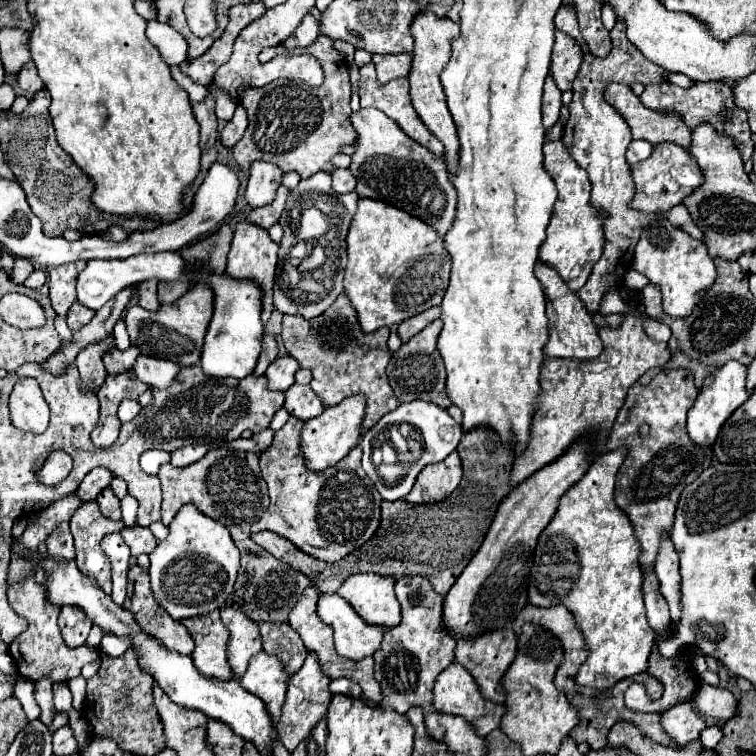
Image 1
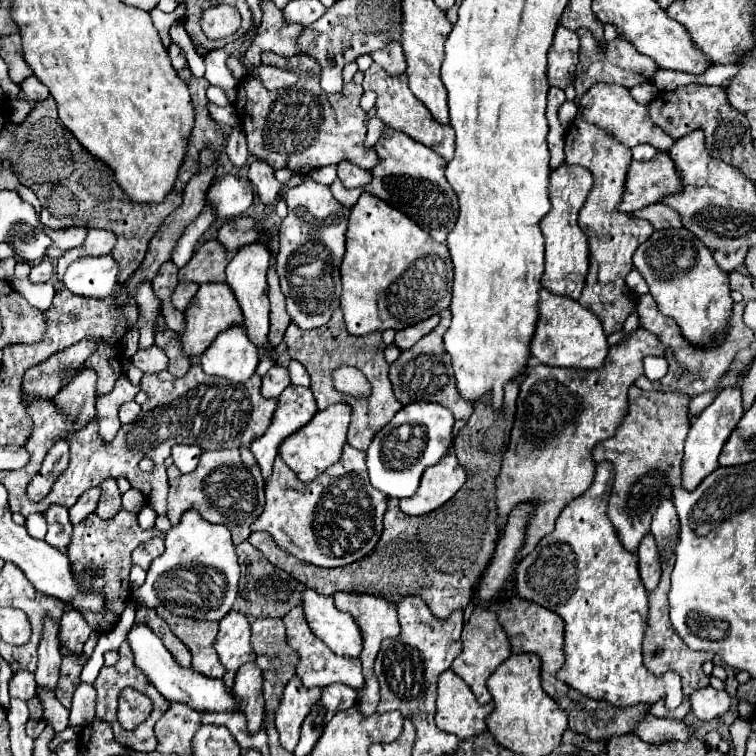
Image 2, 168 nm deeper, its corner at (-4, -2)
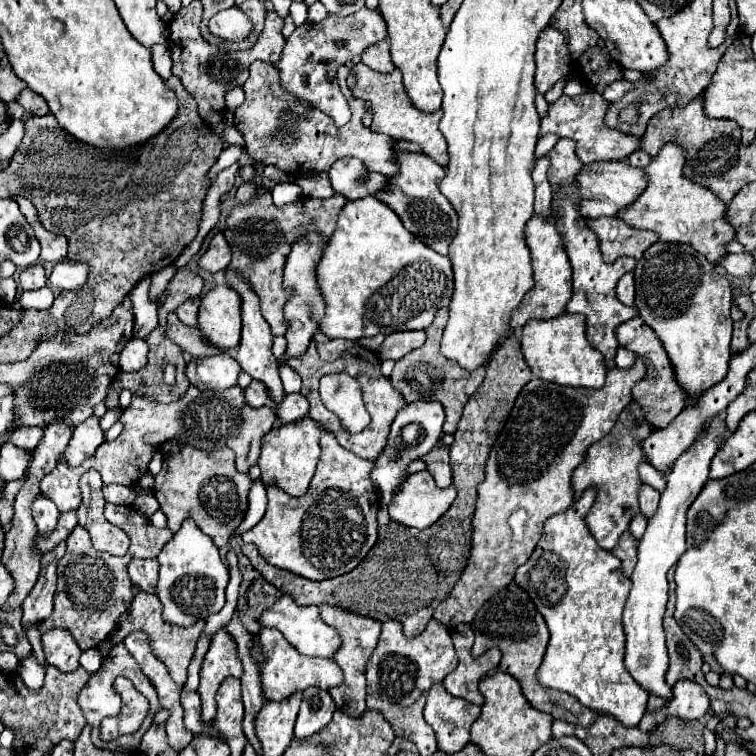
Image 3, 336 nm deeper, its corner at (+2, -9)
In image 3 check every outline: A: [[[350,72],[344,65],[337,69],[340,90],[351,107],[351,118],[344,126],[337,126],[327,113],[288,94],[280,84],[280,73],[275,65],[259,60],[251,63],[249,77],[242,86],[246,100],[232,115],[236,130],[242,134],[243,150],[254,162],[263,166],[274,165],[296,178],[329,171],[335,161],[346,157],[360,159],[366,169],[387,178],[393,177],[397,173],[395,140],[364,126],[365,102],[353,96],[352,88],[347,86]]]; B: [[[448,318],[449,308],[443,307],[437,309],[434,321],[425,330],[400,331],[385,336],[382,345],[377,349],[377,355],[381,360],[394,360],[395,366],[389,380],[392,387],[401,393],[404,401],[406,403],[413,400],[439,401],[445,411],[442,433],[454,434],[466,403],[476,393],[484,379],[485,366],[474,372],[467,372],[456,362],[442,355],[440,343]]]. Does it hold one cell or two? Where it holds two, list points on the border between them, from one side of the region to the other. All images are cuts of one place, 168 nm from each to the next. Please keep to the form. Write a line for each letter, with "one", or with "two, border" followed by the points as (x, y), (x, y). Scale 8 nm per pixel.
A: one
B: two, border (425, 330), (426, 338), (423, 343), (395, 362)

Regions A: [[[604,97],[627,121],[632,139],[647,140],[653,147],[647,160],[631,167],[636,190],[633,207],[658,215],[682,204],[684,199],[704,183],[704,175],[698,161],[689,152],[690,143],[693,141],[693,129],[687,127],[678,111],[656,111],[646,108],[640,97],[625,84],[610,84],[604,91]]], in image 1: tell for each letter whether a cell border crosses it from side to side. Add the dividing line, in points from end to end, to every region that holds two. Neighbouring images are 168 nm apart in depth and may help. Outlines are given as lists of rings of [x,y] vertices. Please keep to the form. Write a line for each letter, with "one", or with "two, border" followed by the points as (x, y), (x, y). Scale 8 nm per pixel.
A: two, border (653, 147), (664, 141), (672, 141), (688, 149)

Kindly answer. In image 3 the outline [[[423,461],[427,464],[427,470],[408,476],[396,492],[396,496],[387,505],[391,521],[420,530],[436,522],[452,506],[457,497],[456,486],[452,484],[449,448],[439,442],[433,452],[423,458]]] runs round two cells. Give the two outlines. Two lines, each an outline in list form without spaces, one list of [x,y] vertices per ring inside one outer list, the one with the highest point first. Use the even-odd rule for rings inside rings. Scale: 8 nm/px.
[[[442,442],[423,461],[427,464],[427,471],[434,476],[437,487],[446,488],[452,484],[449,448],[443,446]]]
[[[418,471],[408,476],[403,485],[400,486],[396,496],[387,505],[390,520],[397,521],[405,527],[425,529],[436,522],[446,510],[452,506],[457,497],[457,490],[454,484],[446,488],[437,487],[434,476],[430,471]]]

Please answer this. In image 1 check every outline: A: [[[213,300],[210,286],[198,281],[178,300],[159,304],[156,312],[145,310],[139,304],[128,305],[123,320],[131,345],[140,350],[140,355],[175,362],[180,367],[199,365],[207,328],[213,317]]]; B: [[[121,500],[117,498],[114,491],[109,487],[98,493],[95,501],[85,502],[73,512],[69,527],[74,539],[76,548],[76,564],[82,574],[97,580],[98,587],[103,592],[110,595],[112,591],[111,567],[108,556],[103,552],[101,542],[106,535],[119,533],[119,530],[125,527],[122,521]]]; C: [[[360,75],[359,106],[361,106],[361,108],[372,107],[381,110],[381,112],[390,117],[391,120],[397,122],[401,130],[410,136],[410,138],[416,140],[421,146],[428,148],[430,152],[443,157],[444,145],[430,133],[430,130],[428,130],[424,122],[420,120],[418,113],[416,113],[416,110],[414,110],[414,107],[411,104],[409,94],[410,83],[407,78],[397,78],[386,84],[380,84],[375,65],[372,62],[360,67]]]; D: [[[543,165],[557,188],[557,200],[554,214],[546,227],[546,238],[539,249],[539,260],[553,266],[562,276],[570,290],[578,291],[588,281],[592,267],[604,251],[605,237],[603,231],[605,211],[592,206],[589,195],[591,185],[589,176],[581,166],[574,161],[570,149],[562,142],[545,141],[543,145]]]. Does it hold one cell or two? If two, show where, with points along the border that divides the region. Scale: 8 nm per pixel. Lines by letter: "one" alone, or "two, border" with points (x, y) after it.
A: one
B: two, border (96, 501), (99, 510), (106, 517), (121, 521)
C: one
D: one

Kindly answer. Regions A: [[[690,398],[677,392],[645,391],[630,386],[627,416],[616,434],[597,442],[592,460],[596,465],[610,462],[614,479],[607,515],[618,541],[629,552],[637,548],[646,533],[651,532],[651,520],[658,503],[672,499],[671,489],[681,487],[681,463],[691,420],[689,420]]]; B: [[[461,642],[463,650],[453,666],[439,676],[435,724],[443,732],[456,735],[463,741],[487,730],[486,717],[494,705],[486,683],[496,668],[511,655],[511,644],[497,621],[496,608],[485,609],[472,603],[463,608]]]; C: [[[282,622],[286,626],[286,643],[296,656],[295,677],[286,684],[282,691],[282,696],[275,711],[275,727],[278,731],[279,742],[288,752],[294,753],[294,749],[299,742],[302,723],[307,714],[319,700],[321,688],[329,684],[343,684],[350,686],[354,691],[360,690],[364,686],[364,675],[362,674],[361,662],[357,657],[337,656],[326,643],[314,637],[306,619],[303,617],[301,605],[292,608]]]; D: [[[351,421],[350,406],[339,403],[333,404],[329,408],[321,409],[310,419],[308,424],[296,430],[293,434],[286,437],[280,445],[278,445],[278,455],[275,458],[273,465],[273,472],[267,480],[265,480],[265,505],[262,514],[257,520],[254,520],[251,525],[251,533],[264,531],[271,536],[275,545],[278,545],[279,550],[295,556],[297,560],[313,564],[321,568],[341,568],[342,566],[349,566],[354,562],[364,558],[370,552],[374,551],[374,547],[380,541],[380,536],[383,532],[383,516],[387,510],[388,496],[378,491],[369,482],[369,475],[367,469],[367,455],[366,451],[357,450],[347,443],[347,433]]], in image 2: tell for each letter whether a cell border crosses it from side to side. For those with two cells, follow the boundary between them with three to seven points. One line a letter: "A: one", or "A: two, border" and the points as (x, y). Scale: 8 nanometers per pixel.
A: one
B: two, border (451, 668), (466, 684), (478, 702), (482, 704), (490, 703)
C: two, border (295, 677), (306, 687), (316, 686), (320, 688)
D: two, border (346, 443), (342, 447), (341, 455), (334, 463), (306, 482), (298, 478), (278, 454)

